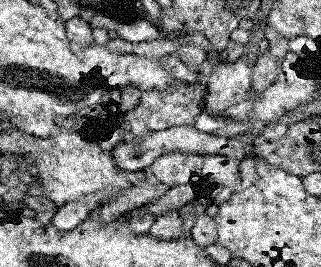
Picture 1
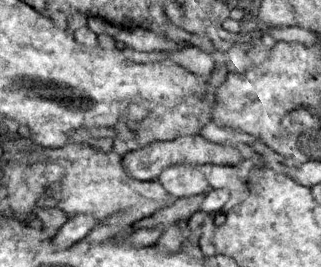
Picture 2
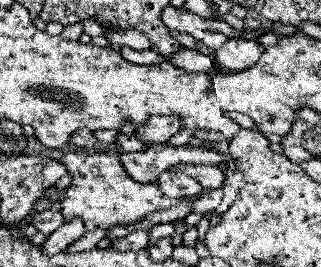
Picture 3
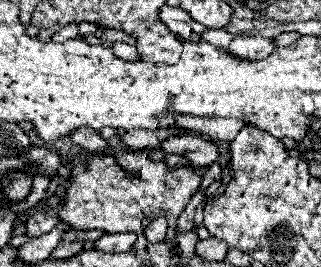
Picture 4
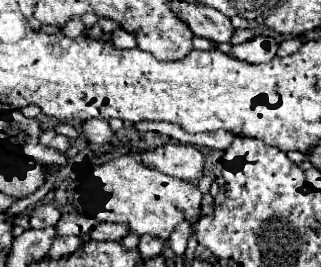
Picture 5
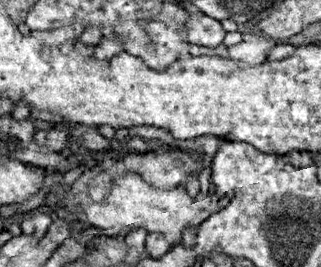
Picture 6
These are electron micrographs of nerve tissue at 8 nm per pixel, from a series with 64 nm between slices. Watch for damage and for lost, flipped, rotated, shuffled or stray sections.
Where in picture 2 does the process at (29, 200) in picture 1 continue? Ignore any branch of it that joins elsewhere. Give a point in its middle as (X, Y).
(54, 217)

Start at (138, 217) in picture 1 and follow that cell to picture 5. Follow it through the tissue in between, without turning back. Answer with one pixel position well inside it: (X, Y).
(101, 232)

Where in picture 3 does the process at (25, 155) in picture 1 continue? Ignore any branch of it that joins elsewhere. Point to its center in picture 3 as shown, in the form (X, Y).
(101, 193)

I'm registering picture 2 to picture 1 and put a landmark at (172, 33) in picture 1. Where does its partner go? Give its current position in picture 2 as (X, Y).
(180, 43)

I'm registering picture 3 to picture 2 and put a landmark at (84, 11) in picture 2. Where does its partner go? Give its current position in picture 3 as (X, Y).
(79, 13)

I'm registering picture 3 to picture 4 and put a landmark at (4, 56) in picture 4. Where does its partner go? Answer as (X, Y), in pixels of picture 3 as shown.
(10, 57)

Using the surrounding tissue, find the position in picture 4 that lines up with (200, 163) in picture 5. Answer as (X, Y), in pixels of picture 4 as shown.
(203, 152)

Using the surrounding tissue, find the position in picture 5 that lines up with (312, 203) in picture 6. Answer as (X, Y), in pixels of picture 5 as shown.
(302, 207)

